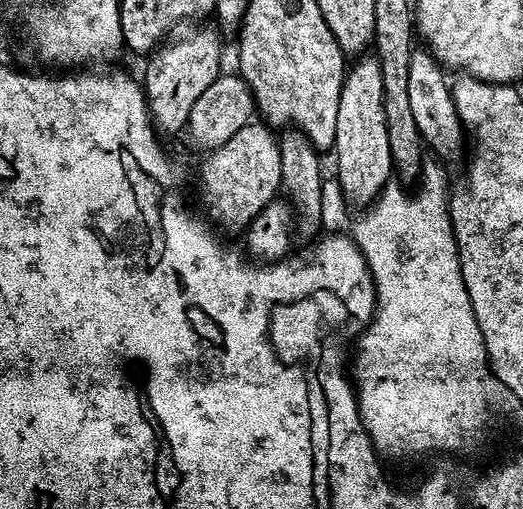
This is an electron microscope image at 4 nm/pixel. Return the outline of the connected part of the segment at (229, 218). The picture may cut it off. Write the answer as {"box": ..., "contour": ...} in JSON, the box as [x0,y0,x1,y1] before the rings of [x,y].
{"box":[199,120,281,231],"contour":[[[252,120],[247,123],[245,128],[241,128],[241,132],[237,132],[232,138],[225,140],[225,144],[210,151],[204,158],[207,159],[204,160],[203,167],[199,170],[199,194],[203,197],[204,208],[202,207],[202,209],[205,211],[206,217],[216,227],[224,226],[227,230],[246,231],[247,225],[254,220],[257,212],[261,212],[261,208],[268,206],[280,193],[281,152],[278,137],[273,133],[272,127],[262,121]]]}

